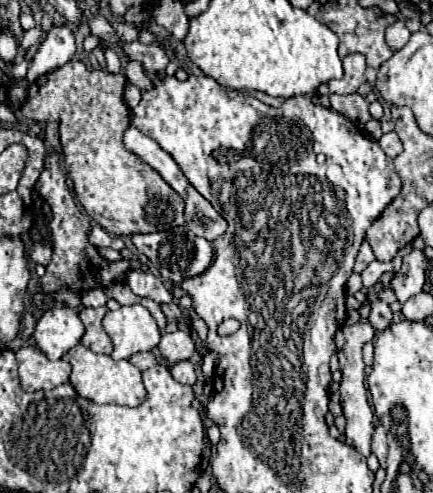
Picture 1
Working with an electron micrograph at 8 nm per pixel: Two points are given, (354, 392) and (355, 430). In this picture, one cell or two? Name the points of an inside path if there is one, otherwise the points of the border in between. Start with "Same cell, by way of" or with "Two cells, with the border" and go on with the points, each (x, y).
Same cell, by way of (361, 411)

